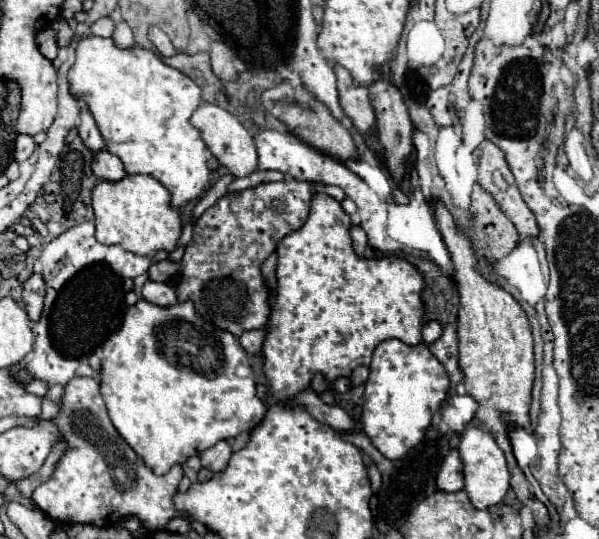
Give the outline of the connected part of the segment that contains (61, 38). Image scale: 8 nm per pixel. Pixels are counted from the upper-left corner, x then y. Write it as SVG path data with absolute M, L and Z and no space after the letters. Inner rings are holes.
M57 17L55 21L53 21L53 25L51 25L53 29L55 29L55 33L57 33L57 45L59 47L67 47L69 45L69 41L73 39L73 35L75 35L75 31L73 31L73 27L71 27L71 23L69 21L65 21L63 17Z

